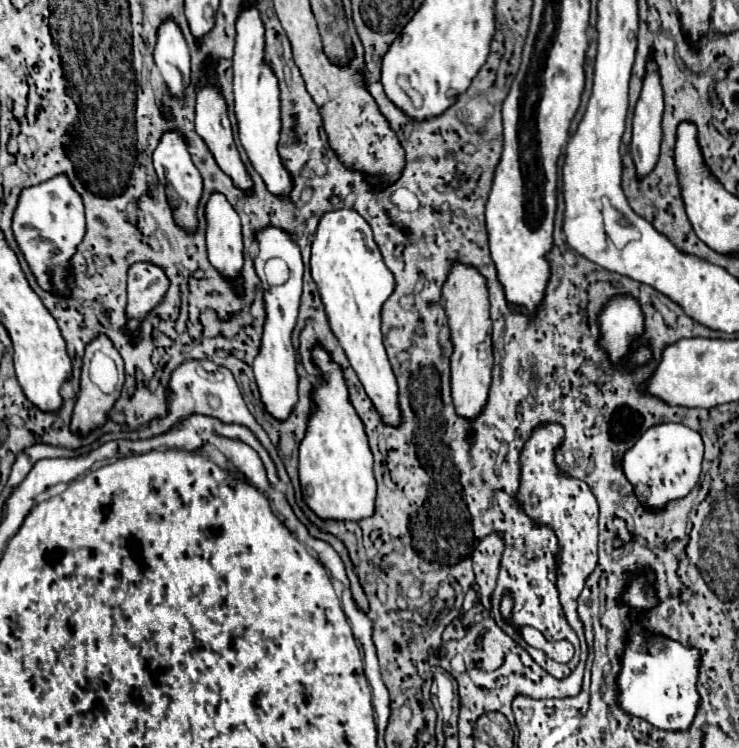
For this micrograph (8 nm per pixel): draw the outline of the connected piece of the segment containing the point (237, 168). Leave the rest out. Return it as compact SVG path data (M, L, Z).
M212 80L212 82L206 82L202 86L196 86L196 132L202 136L202 140L208 144L210 152L214 154L216 158L216 164L220 164L220 168L232 176L232 182L242 188L242 190L250 190L252 188L252 180L238 156L238 150L234 146L234 140L232 140L232 128L230 128L230 120L228 120L228 104L220 92L220 86Z

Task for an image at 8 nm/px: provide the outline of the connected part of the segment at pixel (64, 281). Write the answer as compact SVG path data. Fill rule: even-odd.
M56 176L20 194L12 230L38 284L48 292L68 292L68 260L84 238L84 206L66 176Z

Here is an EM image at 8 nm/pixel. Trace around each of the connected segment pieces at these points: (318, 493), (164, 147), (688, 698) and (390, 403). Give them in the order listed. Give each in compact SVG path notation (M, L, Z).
M314 342L310 348L312 362L320 370L320 380L312 392L312 410L308 416L306 436L300 442L300 486L306 504L320 516L320 518L334 518L334 520L360 520L374 514L374 498L376 498L376 480L374 480L374 460L372 450L368 446L368 436L364 430L364 424L356 412L356 408L350 402L348 396L348 384L344 380L342 366L332 360L332 354L324 350L320 342Z
M168 130L168 132L162 134L162 138L160 138L160 142L158 142L156 150L154 150L154 168L156 168L158 180L166 188L168 202L174 208L176 220L184 228L194 230L196 222L198 222L196 220L196 206L198 206L198 200L202 196L202 184L200 184L200 172L196 170L196 166L194 166L194 162L190 158L186 140L178 130Z
M666 639L664 654L651 654L640 650L624 650L622 670L618 676L620 706L638 718L648 720L652 726L672 732L688 732L700 706L696 690L701 658L697 649L687 648L677 641Z
M340 208L322 214L312 240L310 270L326 306L330 328L340 340L368 398L378 410L382 422L398 428L402 424L398 384L380 334L380 308L394 292L396 280L384 266L368 222L356 210Z

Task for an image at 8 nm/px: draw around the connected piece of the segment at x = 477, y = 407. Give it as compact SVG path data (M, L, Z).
M454 262L444 282L442 296L444 296L444 310L446 310L448 326L450 326L450 340L454 346L454 352L450 356L454 410L460 418L474 422L482 414L488 402L490 384L492 384L492 368L494 368L488 284L486 284L486 278L478 272L478 268L464 262Z

